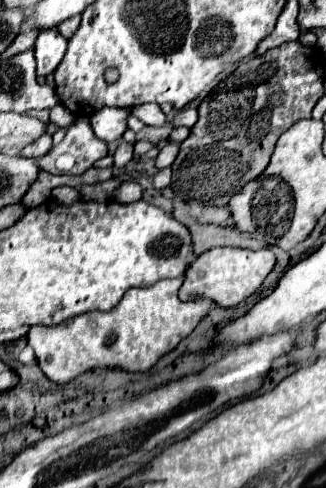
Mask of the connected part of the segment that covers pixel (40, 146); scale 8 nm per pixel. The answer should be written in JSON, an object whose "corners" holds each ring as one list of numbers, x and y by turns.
{"corners":[[45,133,45,135,41,135,35,143,27,145,27,147,21,151,21,155,23,155,23,157,31,157,31,159,39,159,39,157,47,155,49,149,51,149,51,135]]}

